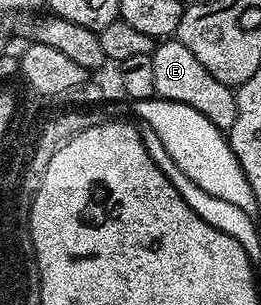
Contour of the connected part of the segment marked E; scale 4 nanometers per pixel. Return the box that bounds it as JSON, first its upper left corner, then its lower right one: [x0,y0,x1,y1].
[151,39,239,131]

